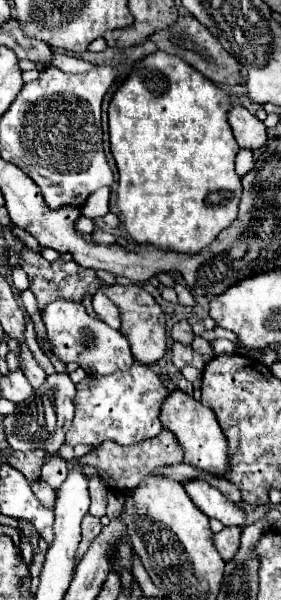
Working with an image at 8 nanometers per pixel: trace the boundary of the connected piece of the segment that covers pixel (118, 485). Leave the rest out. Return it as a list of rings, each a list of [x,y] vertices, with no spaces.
[[[162,430],[158,436],[154,436],[150,440],[142,440],[138,444],[130,444],[130,446],[120,446],[112,440],[106,440],[96,450],[82,456],[82,460],[84,460],[84,464],[90,464],[98,470],[98,476],[104,480],[104,484],[108,488],[122,492],[122,490],[130,490],[136,484],[140,484],[144,472],[150,472],[150,470],[156,470],[162,466],[180,464],[182,462],[182,448],[180,448],[178,440],[172,436],[172,432]]]

